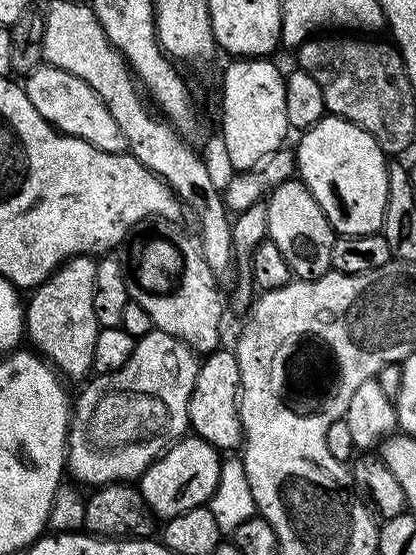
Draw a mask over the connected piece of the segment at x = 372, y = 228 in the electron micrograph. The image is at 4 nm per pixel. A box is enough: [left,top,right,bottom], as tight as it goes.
[296,114,388,236]

